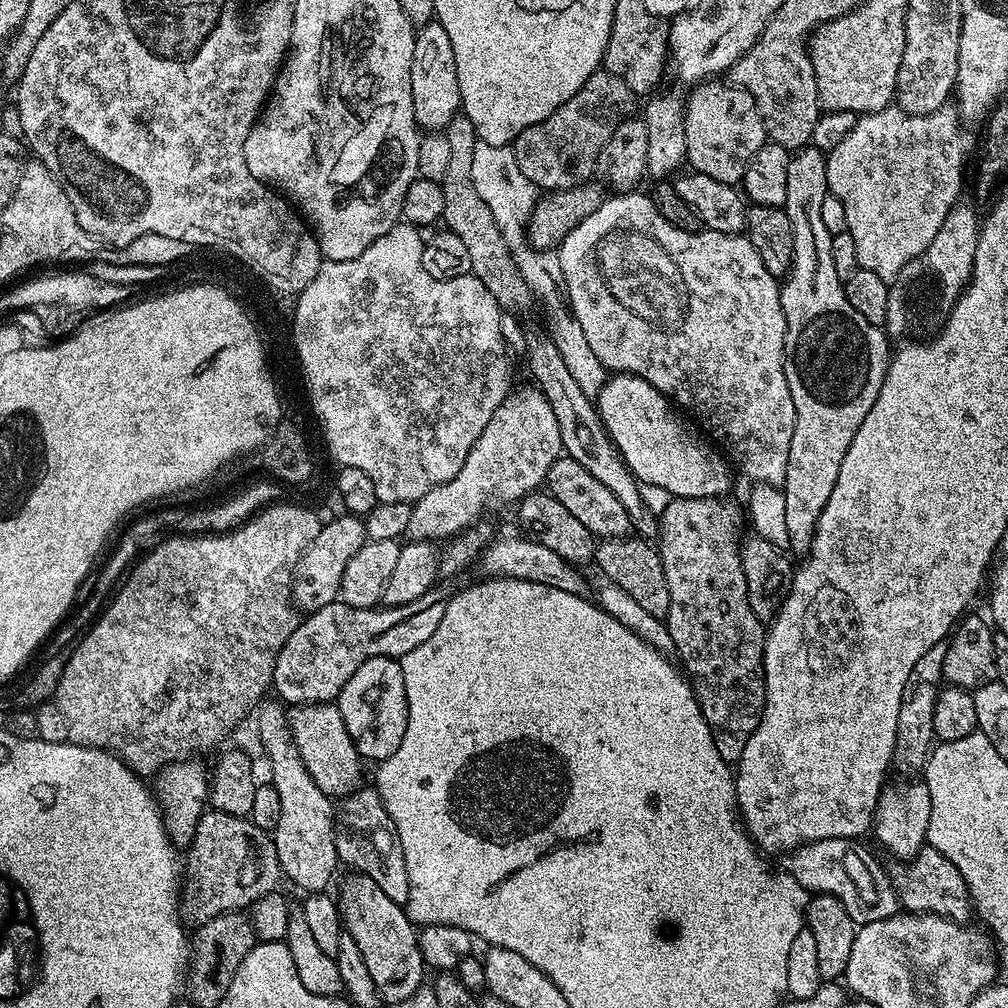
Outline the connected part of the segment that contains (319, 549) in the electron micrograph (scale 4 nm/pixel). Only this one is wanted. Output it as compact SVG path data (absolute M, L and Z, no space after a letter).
M351 514L339 515L329 524L328 521L321 523L318 538L314 538L314 542L310 542L305 550L298 575L292 585L293 601L308 612L317 612L322 606L333 603L339 597L342 574L350 563L350 558L354 558L354 554L358 554L358 550L366 542L363 519Z

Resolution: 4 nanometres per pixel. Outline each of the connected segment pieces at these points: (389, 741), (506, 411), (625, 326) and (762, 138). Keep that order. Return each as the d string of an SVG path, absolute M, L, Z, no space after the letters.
M379 656L364 660L362 666L350 674L350 682L342 686L338 707L342 722L346 722L346 730L365 761L379 762L390 758L390 754L398 750L402 734L406 734L408 721L406 686L402 682L399 659Z
M535 386L524 388L521 392L513 391L494 410L494 418L486 422L486 430L478 434L478 442L466 454L466 462L448 484L437 484L425 491L422 499L412 504L410 524L406 531L408 540L445 541L471 527L481 519L484 508L494 504L515 505L523 496L535 492L547 481L550 466L564 452L562 434L558 434L558 418L554 418L554 410L550 410L550 402Z
M633 190L609 195L602 202L602 206L594 210L594 214L582 218L582 222L578 222L578 226L567 232L563 242L558 245L562 274L568 287L566 300L567 303L572 303L570 311L575 316L578 326L582 326L582 334L586 334L586 342L590 342L590 350L598 354L598 362L602 362L609 373L629 372L631 376L650 382L654 390L675 401L723 449L727 459L749 476L749 481L757 484L783 485L786 478L786 462L790 458L790 438L794 438L796 415L794 398L790 398L790 386L784 373L784 339L788 323L782 314L780 284L777 277L772 276L770 270L766 270L762 258L758 258L758 250L754 250L747 235L735 236L707 230L678 230L678 226L670 226L670 222L666 222L666 218L658 214L655 199L651 195L643 196L642 193L643 191Z
M712 78L695 85L687 93L684 106L687 163L692 164L695 171L710 174L710 178L718 178L718 182L736 186L743 181L757 150L766 143L766 133L764 120L760 117L752 95L744 88L727 88L720 82Z

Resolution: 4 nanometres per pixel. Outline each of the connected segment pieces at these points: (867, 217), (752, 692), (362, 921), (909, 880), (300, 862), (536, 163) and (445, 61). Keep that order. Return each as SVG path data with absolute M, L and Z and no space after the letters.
M889 106L877 112L861 115L856 121L854 130L850 130L850 134L846 134L846 138L842 138L842 142L838 142L838 146L834 146L834 150L827 153L828 190L831 195L842 198L842 204L846 206L848 232L854 238L860 267L878 274L878 278L891 282L915 256L920 256L922 250L926 250L930 246L930 242L934 242L938 230L942 230L942 222L946 222L952 209L961 203L960 191L964 188L964 159L967 158L968 151L972 148L972 136L970 133L964 132L963 126L965 127L959 111L952 106L939 108L925 116L911 116L898 106Z
M677 496L669 499L668 503L663 505L658 519L660 522L658 551L660 553L660 561L664 567L664 573L666 574L666 586L670 590L670 610L666 617L666 623L668 629L672 631L674 652L675 655L680 655L681 661L679 660L679 663L682 665L683 671L692 685L693 692L696 693L696 700L700 703L702 714L712 731L714 746L718 746L718 754L722 754L722 758L729 766L735 766L739 764L742 758L742 750L746 750L746 742L750 742L750 734L754 734L764 709L764 637L766 635L766 628L760 619L756 617L754 610L750 606L750 598L746 590L746 574L742 570L742 558L740 557L740 545L742 543L740 527L743 524L745 527L746 516L742 511L741 505L739 508L732 501L732 498L721 498L718 496L711 496L710 498L682 498Z
M348 874L345 878L338 895L338 905L343 929L358 945L362 962L366 962L366 970L370 970L370 978L374 978L374 986L378 986L383 1003L394 1006L410 998L410 994L425 983L426 965L417 925L412 923L407 911L386 898L378 882L359 874Z
M925 846L920 849L919 854L912 857L907 866L901 868L904 869L900 873L895 873L894 883L899 903L907 911L929 912L935 916L952 920L955 924L968 924L973 919L972 896L968 892L962 874L958 874L958 866L954 866L950 858L946 858L930 846Z
M280 702L268 703L261 703L255 713L256 732L264 743L268 764L272 767L270 783L278 792L281 802L274 829L280 871L287 879L289 876L298 887L308 888L306 890L309 893L323 893L338 869L334 804L326 793L318 790L314 778L310 778L310 770L306 770L298 754L296 743L292 741L292 731L288 728L285 705Z
M598 70L586 78L582 90L574 94L550 118L522 130L511 145L518 170L530 178L540 190L573 188L585 183L593 175L596 159L603 144L612 137L614 130L629 115L634 93L614 73Z
M438 22L422 24L415 29L410 62L410 90L416 123L428 132L447 129L453 117L461 111L458 66L454 66L454 46L450 46L450 37Z

